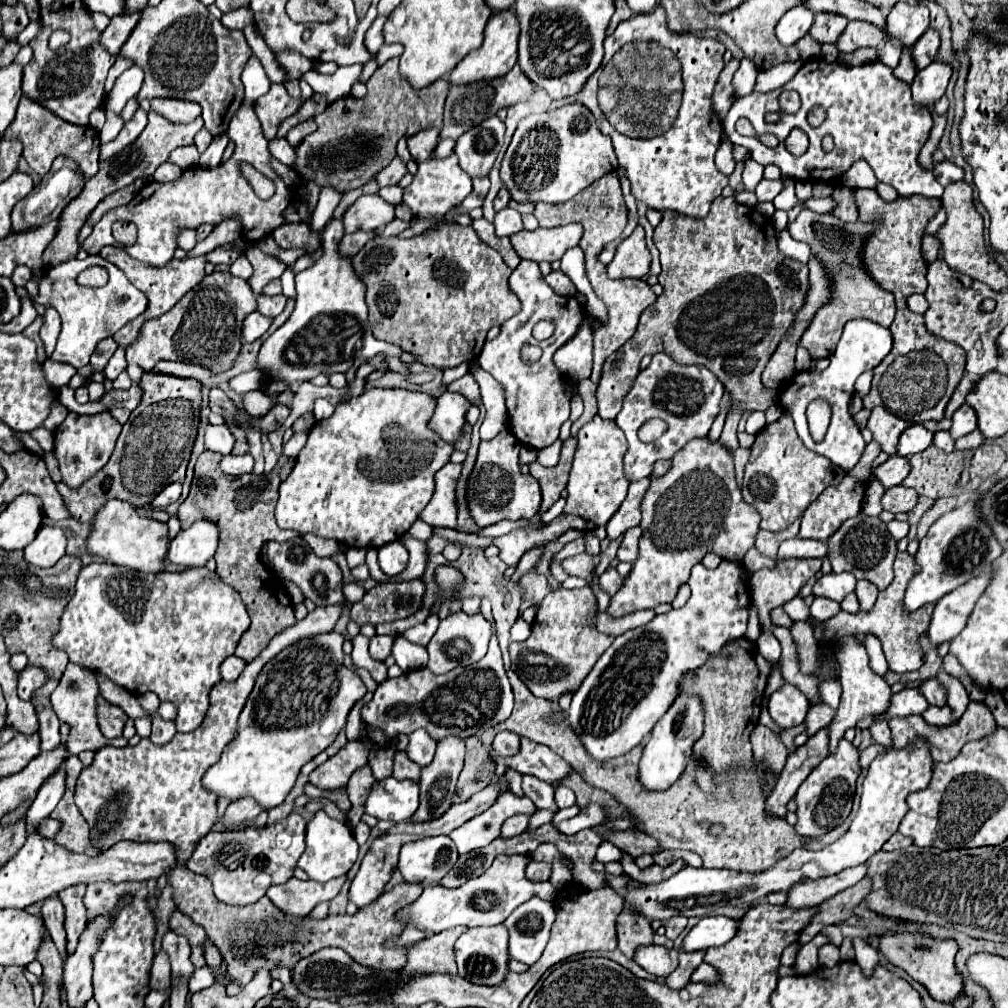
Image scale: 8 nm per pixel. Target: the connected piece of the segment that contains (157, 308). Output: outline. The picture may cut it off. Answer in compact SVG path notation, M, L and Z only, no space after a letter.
M223 244L223 248L211 252L209 256L185 258L185 260L175 260L175 258L173 258L173 260L167 262L165 266L153 268L153 266L147 266L147 264L141 264L141 262L133 260L133 258L125 252L123 246L105 246L99 254L101 254L105 260L113 262L115 266L119 266L119 268L125 272L125 276L135 284L135 288L139 288L139 290L147 296L147 300L149 300L147 310L145 310L141 316L137 316L135 320L131 320L129 324L125 324L125 326L113 336L113 338L117 340L117 344L123 346L123 348L127 348L129 344L133 344L133 342L139 338L141 326L143 326L147 320L153 320L153 318L163 316L163 314L169 312L169 310L171 310L171 308L173 308L173 306L191 290L191 288L195 288L195 286L203 280L203 276L205 276L205 262L207 262L207 260L213 262L213 264L221 264L221 262L231 264L241 252L243 252L243 250L233 250L233 252L229 252L229 250L227 250L227 244Z

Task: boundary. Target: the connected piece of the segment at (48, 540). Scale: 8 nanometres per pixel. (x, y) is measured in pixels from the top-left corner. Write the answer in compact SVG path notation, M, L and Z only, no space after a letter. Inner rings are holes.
M43 526L23 552L29 564L37 568L49 568L65 554L65 534L57 526Z

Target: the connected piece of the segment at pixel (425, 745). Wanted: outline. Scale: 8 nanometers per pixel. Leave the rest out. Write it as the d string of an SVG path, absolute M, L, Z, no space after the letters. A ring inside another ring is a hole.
M415 730L409 736L409 746L407 746L407 756L417 762L419 766L429 764L429 760L433 760L433 752L435 752L437 742L429 736L429 732L425 730Z

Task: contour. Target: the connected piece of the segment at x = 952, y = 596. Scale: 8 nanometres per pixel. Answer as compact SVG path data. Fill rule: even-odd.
M981 574L965 582L957 592L949 592L943 596L933 610L931 624L927 630L927 638L933 646L953 640L965 626L975 602L983 594L983 588L989 584L989 574Z

